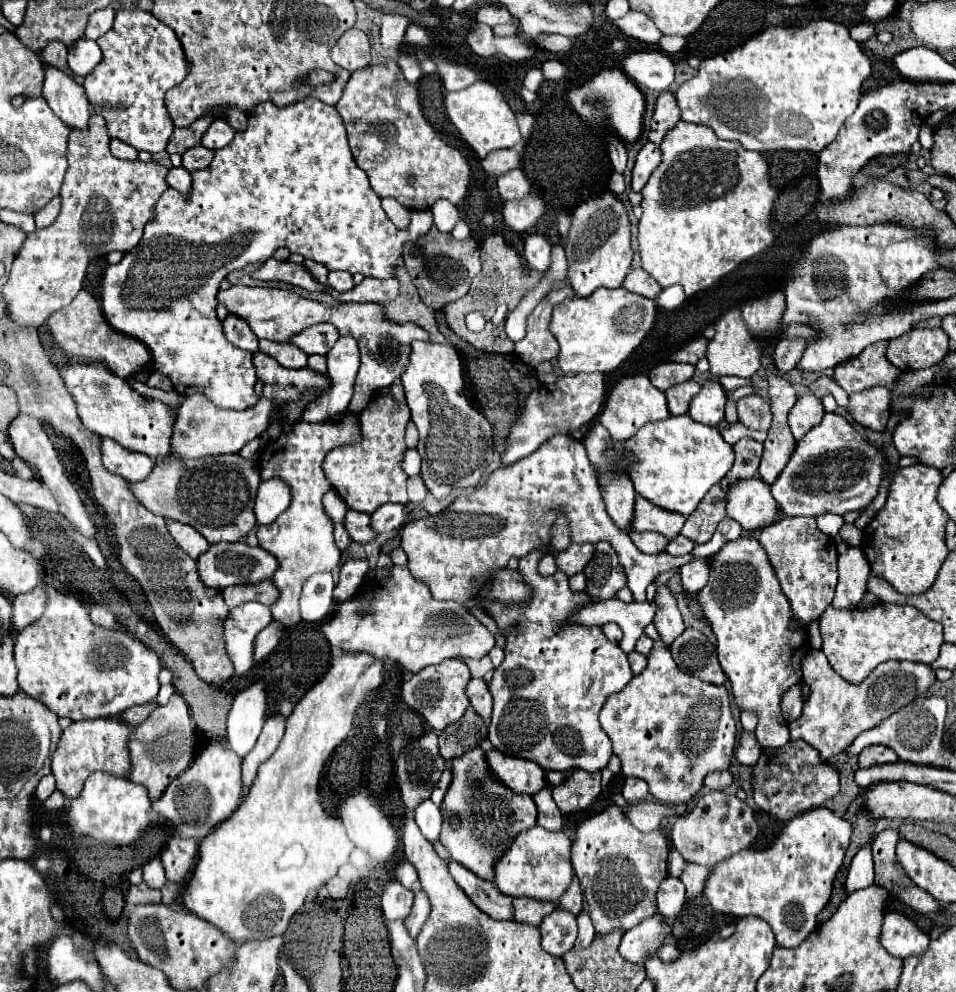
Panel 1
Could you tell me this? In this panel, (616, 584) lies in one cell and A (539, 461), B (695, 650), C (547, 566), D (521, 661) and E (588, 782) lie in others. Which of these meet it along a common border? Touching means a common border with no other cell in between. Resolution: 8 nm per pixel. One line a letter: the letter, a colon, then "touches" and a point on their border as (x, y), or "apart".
A: touches (618, 558)
B: apart
C: apart
D: touches (588, 596)
E: apart

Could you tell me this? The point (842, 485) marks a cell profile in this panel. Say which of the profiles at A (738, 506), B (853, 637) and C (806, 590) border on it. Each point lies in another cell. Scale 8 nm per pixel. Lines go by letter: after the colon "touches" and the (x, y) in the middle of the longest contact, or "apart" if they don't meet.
A: touches (774, 501)
B: apart
C: touches (797, 515)

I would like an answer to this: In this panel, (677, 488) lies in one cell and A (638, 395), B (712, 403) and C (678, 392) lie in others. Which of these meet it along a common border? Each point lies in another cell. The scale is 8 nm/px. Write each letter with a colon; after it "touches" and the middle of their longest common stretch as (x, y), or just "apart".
A: touches (642, 426)
B: touches (699, 421)
C: touches (678, 415)

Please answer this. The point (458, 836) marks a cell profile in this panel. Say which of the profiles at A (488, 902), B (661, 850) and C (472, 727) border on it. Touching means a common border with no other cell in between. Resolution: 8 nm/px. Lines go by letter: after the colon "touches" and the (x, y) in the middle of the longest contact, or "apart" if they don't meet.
A: touches (470, 870)
B: apart
C: touches (463, 753)

